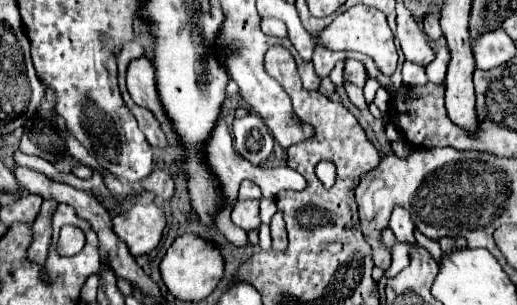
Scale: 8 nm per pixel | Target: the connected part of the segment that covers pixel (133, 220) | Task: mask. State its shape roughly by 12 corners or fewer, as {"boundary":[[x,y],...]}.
{"boundary":[[153,202],[117,214],[113,232],[137,258],[159,244],[165,214]]}

